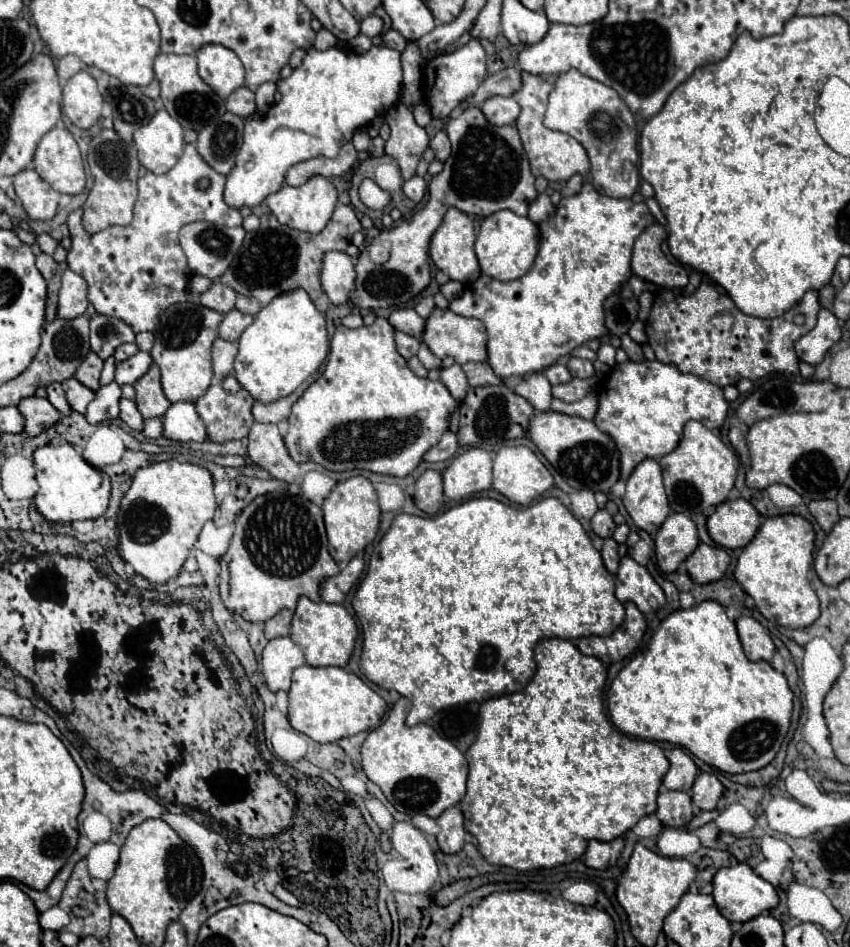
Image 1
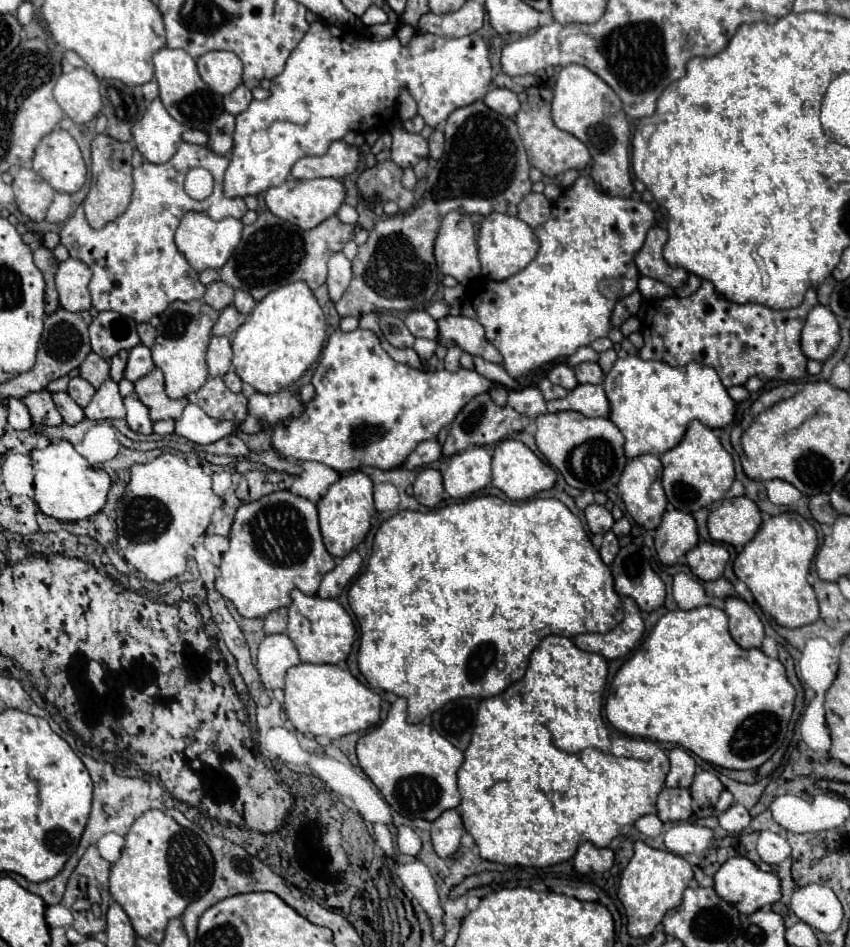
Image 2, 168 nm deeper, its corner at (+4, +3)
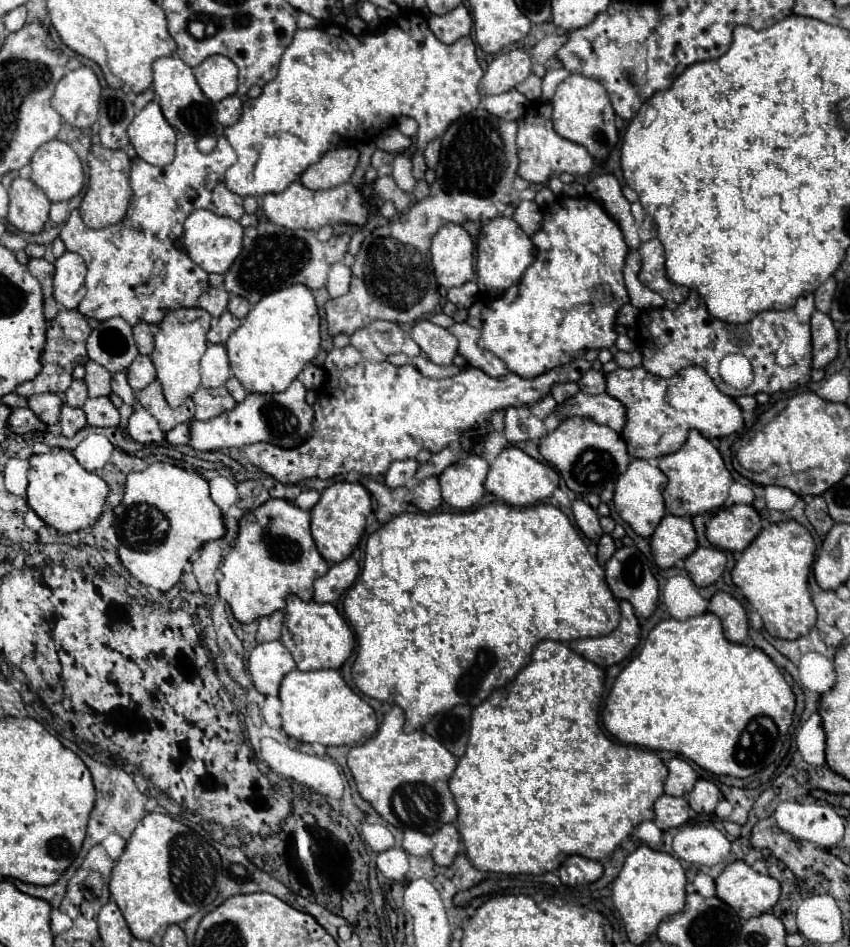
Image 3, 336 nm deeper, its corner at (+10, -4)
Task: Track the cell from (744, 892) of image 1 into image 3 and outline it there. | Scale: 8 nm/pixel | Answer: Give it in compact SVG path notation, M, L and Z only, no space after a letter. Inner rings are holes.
M736 859L716 877L716 897L728 903L742 919L750 919L778 903L780 883Z

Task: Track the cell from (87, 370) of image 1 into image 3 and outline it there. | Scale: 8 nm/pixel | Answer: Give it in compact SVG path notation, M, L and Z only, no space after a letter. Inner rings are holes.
M86 361L86 377L84 383L88 385L90 397L100 397L100 395L110 395L110 373L98 365L96 361Z

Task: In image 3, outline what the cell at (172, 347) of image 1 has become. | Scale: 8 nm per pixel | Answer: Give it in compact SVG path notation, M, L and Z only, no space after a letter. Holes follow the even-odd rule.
M178 307L170 309L164 315L164 321L160 323L160 329L154 337L154 351L150 359L156 367L156 377L162 383L166 401L174 409L180 407L200 387L198 365L202 353L208 347L206 339L208 329L210 329L210 313L206 313L202 307Z

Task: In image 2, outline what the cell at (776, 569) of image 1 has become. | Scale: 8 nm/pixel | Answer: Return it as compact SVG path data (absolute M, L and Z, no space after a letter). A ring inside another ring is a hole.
M784 512L768 518L752 542L734 560L734 574L754 594L764 614L770 614L776 624L786 628L800 628L818 618L818 600L806 576L819 542L817 532L800 514Z

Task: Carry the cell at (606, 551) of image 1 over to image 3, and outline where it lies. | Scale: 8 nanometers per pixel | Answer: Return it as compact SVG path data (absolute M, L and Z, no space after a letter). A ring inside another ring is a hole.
M602 535L600 541L598 541L598 561L600 565L604 565L612 555L614 555L616 547L614 547L614 541L610 535Z

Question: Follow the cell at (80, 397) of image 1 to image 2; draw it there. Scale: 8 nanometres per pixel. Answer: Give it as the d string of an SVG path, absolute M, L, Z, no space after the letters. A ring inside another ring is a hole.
M70 378L70 382L68 382L68 396L80 406L80 408L84 408L84 406L88 406L88 402L92 400L92 396L94 396L94 388L92 388L92 384L90 382L86 382L84 378Z

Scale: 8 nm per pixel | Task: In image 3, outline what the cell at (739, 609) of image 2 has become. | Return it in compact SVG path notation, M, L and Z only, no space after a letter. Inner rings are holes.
M716 593L710 599L708 609L720 617L728 641L748 643L748 615L738 599L734 599L728 593Z

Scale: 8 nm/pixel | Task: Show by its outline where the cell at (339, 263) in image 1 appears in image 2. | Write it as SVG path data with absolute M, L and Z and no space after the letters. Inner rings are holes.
M336 252L328 260L328 278L326 278L332 302L340 300L340 296L348 288L350 280L352 280L352 264L350 264L350 260L342 252Z

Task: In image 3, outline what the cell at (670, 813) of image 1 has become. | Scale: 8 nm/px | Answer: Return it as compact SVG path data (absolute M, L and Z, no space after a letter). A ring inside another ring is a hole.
M660 795L654 803L654 823L664 831L670 827L680 827L690 817L690 807L684 797L670 797Z

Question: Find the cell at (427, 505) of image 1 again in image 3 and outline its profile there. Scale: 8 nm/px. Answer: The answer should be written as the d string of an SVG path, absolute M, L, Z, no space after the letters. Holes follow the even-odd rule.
M426 477L426 479L412 491L412 501L420 511L432 512L436 510L442 502L438 477Z

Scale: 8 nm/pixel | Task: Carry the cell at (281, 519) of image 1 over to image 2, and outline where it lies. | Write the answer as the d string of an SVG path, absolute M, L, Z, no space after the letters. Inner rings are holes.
M280 490L238 508L232 530L230 530L230 548L228 552L222 554L220 576L216 578L216 590L224 598L228 598L244 618L262 618L276 608L290 606L292 602L290 592L294 588L298 588L300 592L308 596L316 594L324 574L330 572L334 566L336 564L332 556L326 552L322 544L316 504L288 490Z

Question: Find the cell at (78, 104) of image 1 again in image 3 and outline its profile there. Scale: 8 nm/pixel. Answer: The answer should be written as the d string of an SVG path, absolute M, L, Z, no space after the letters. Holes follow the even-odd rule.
M90 67L68 71L58 81L50 103L72 127L90 127L92 123L96 123L100 107L98 77Z

